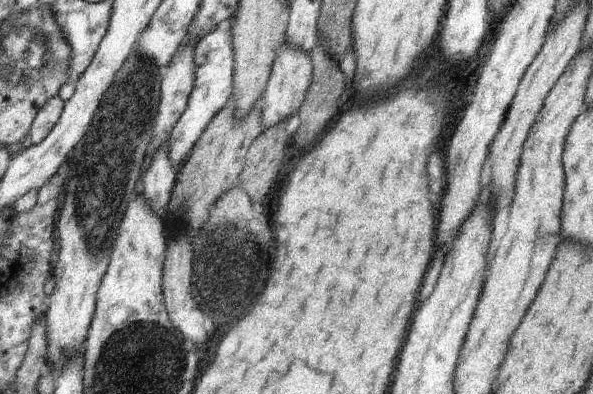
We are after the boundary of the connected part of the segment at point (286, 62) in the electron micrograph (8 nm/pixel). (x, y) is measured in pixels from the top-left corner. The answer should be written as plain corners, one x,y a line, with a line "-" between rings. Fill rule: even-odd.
283,43
277,50
275,62
271,66
271,78
267,81
261,106
261,126
263,130
281,124
283,120
289,120
295,114
299,114
299,108
303,106
309,85
312,81
312,58
307,52
287,46

